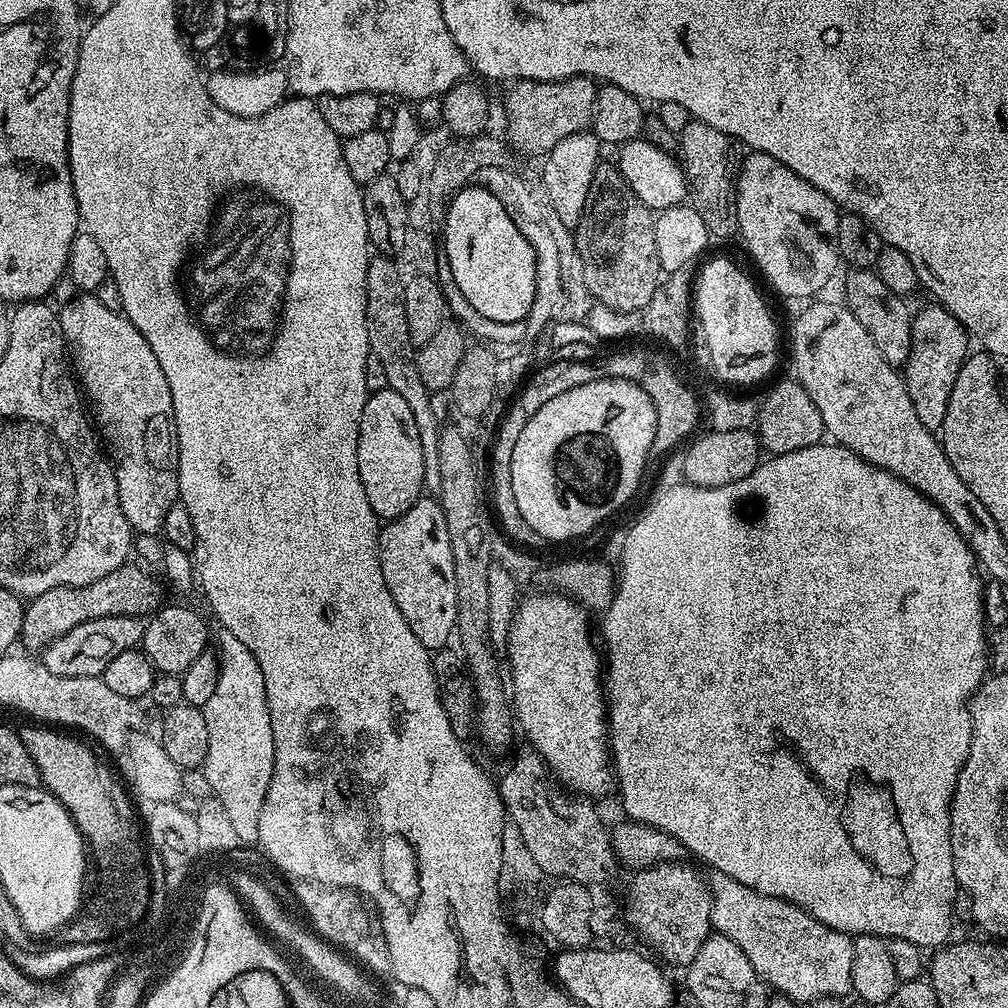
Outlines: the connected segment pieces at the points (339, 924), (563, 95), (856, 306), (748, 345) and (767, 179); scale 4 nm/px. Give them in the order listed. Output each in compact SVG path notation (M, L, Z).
M310 880L295 883L296 896L311 920L315 932L329 944L338 947L367 969L378 972L392 972L393 962L383 935L376 932L371 911L364 908L363 899L355 889L336 888L332 885L318 884Z
M575 76L566 84L553 84L546 80L529 80L524 87L513 92L511 101L511 132L516 144L528 151L544 151L544 148L558 146L562 138L570 138L570 134L585 131L591 125L592 115L596 109L597 81L591 77Z
M852 268L849 276L844 280L843 303L847 305L858 322L866 328L882 357L886 362L902 366L908 360L909 348L912 345L912 317L913 313L908 312L905 297L892 292L882 278L872 268Z
M712 260L704 269L699 269L694 283L694 300L700 303L700 314L708 332L712 354L716 364L712 368L728 384L756 384L764 380L776 368L776 320L770 309L764 305L758 289L752 280L736 264L728 260Z
M749 151L747 155L739 165L736 178L739 239L744 239L749 254L756 259L761 274L772 283L774 291L784 296L812 296L822 291L838 265L836 231L841 213L822 190L806 182L806 178L790 170L790 166L778 162L778 158L770 158L765 152Z

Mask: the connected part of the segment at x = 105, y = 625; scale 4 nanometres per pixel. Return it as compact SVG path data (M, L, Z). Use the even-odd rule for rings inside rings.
M107 616L82 622L43 649L42 662L50 674L103 677L106 666L110 666L118 654L136 648L143 641L144 626L145 621L134 616Z

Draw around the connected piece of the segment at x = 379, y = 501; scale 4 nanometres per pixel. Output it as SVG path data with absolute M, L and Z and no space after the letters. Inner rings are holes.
M388 387L371 393L362 410L358 434L358 474L374 514L384 522L406 514L406 510L410 510L425 491L422 443L419 442L414 416L405 399Z

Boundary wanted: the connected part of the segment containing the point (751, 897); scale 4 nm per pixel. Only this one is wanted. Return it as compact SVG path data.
M709 871L706 876L706 887L712 904L712 926L719 935L730 938L746 958L750 958L750 966L769 989L779 995L789 996L791 1000L815 1002L825 998L841 998L849 995L852 986L852 941L847 932L839 932L814 918L806 910L786 902L782 898L774 898L766 894L758 894L758 890L750 890L750 886L742 886L742 882L734 882L721 872Z

